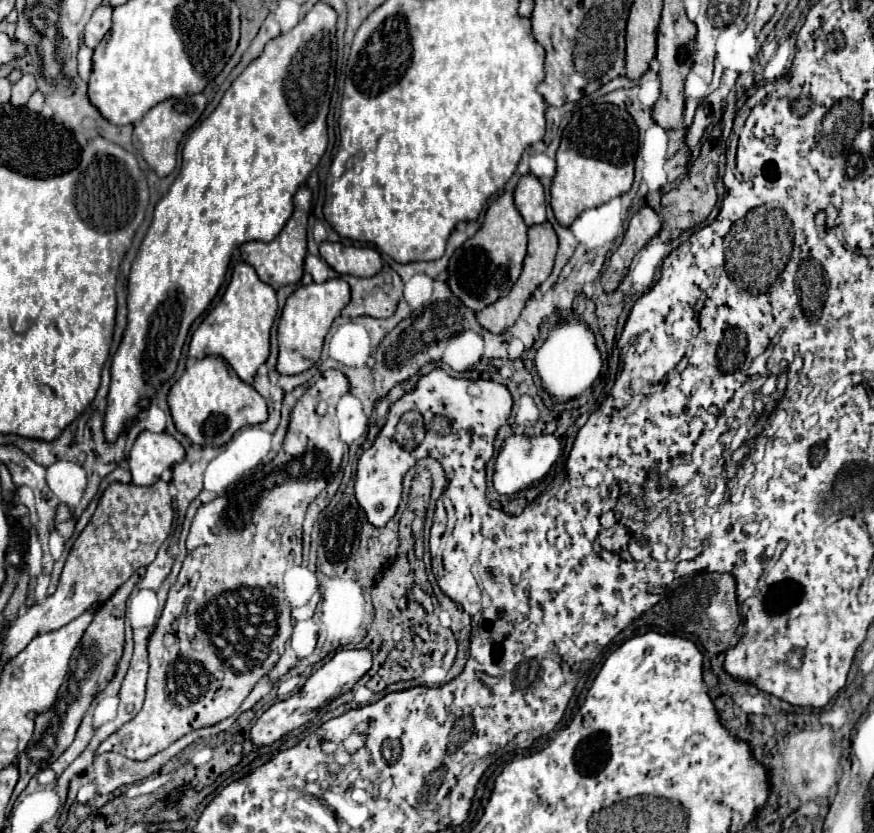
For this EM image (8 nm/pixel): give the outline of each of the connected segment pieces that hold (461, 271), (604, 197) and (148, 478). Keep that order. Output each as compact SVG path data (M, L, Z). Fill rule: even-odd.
M503 192L485 214L485 222L481 230L469 238L461 248L455 250L455 254L449 260L449 278L447 284L451 292L473 312L483 310L485 306L497 302L503 298L517 278L521 276L523 258L527 254L527 226L517 212L513 204L513 194ZM509 266L511 266L511 278L509 278Z
M591 104L573 112L563 130L557 150L557 174L551 184L551 208L561 226L571 226L583 210L601 206L631 190L637 138L639 130L631 114L619 106Z
M143 430L133 448L127 452L129 470L133 476L133 484L151 486L155 484L163 470L173 468L175 464L185 460L185 448L167 432L149 432Z

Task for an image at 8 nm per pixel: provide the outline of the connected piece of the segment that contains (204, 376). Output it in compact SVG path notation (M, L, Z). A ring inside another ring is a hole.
M205 356L189 366L171 388L167 402L177 430L199 446L223 446L239 428L267 420L265 398L245 384L221 356Z

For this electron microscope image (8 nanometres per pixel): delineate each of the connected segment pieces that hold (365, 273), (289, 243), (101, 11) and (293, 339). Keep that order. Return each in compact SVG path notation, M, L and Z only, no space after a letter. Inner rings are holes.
M323 242L319 246L319 254L339 274L369 278L383 268L381 256L373 248L357 248L357 246Z
M301 186L295 194L295 212L291 220L285 224L285 228L279 232L279 236L273 242L247 242L240 247L241 259L251 264L257 272L257 276L269 284L271 288L279 290L287 284L297 284L303 276L303 260L307 254L307 214L311 206L311 190L307 186Z
M99 6L93 12L91 20L85 26L85 44L89 48L95 48L103 40L103 36L109 32L109 28L111 28L111 12L113 12L111 6Z
M333 278L323 284L313 282L309 286L299 286L287 298L281 320L279 320L279 330L277 330L277 340L279 340L277 372L279 374L301 374L319 360L323 340L333 320L349 304L349 300L351 300L351 290L343 278Z

